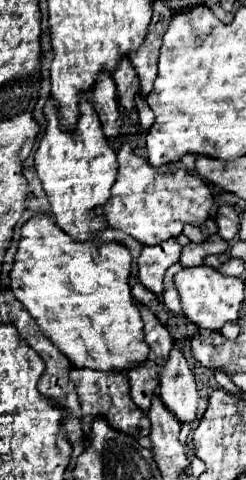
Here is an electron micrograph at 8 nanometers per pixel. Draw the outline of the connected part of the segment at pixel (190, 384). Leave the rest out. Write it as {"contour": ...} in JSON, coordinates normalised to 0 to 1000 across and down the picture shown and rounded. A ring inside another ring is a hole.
{"contour":[[[707,715],[699,744],[683,760],[667,760],[650,781],[650,835],[667,848],[732,877],[772,881],[797,873],[805,852],[805,810],[789,798],[789,781],[732,731],[732,719]]]}

